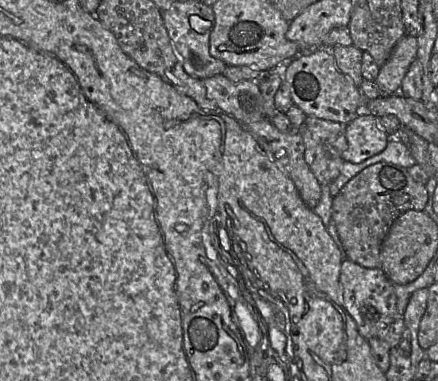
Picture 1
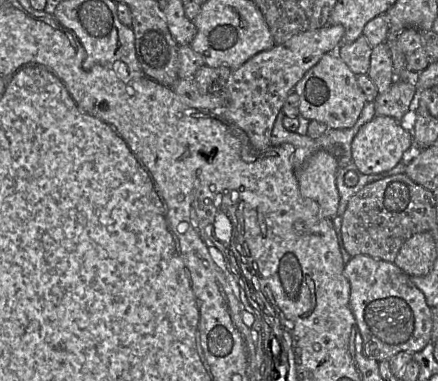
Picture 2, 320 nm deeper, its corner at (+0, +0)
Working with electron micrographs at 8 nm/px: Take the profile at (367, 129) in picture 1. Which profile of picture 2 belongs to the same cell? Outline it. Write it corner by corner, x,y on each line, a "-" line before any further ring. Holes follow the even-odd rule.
376,115
365,123
352,141
352,162
363,174
379,174
394,168
401,160
403,153
412,146
413,136
403,128
396,119

